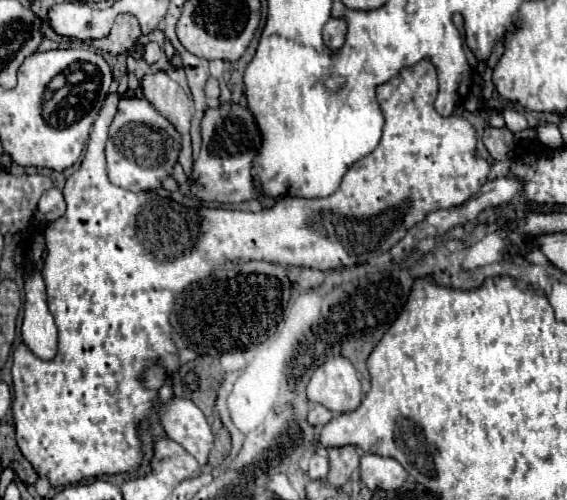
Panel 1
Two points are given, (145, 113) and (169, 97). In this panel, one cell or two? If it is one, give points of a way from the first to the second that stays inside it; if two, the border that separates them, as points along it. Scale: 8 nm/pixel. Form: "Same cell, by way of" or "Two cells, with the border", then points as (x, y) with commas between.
Two cells, with the border (144, 97), (151, 102), (157, 112), (160, 112), (167, 120), (170, 120), (181, 133), (182, 148), (179, 154), (178, 166)

